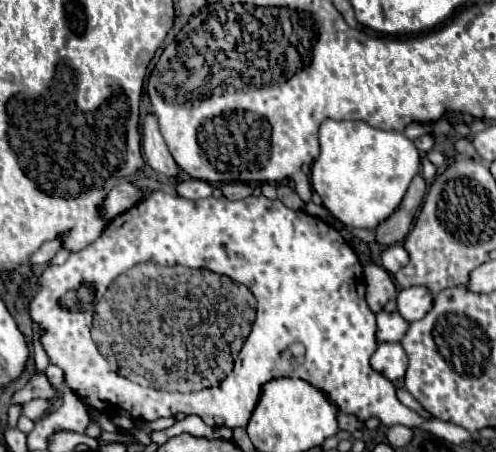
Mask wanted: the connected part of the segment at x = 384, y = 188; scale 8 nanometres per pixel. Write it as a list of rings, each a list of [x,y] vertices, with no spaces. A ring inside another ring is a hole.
[[[328,118],[320,124],[320,156],[312,164],[310,182],[324,206],[342,224],[376,230],[398,210],[418,170],[418,148],[402,132],[380,130],[366,122]]]

